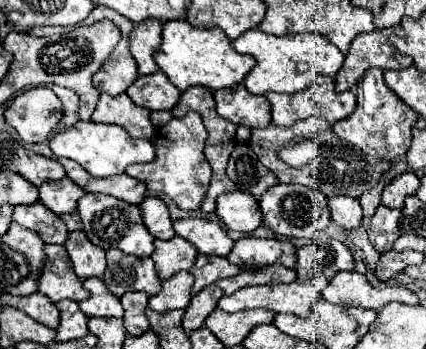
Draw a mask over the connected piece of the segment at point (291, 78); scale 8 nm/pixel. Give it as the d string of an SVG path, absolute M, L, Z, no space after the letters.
M252 29L242 33L238 39L234 39L234 49L238 53L252 55L256 59L256 65L246 75L244 85L254 95L264 95L266 91L276 93L296 93L306 89L316 75L328 75L336 77L336 73L342 69L344 55L338 51L336 45L332 45L322 35L266 35L260 29Z

